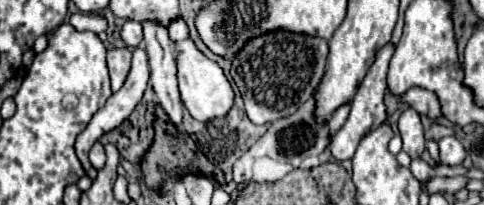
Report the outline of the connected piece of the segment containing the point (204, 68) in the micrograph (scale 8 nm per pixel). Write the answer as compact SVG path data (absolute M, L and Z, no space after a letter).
M182 18L170 24L170 40L174 42L174 48L176 48L176 54L178 54L180 96L182 96L184 106L192 114L192 118L196 118L200 122L208 122L208 120L214 120L214 118L224 118L234 104L234 90L228 82L228 78L224 76L222 68L214 60L206 58L202 52L196 50L196 46L188 38L188 28L186 28Z

